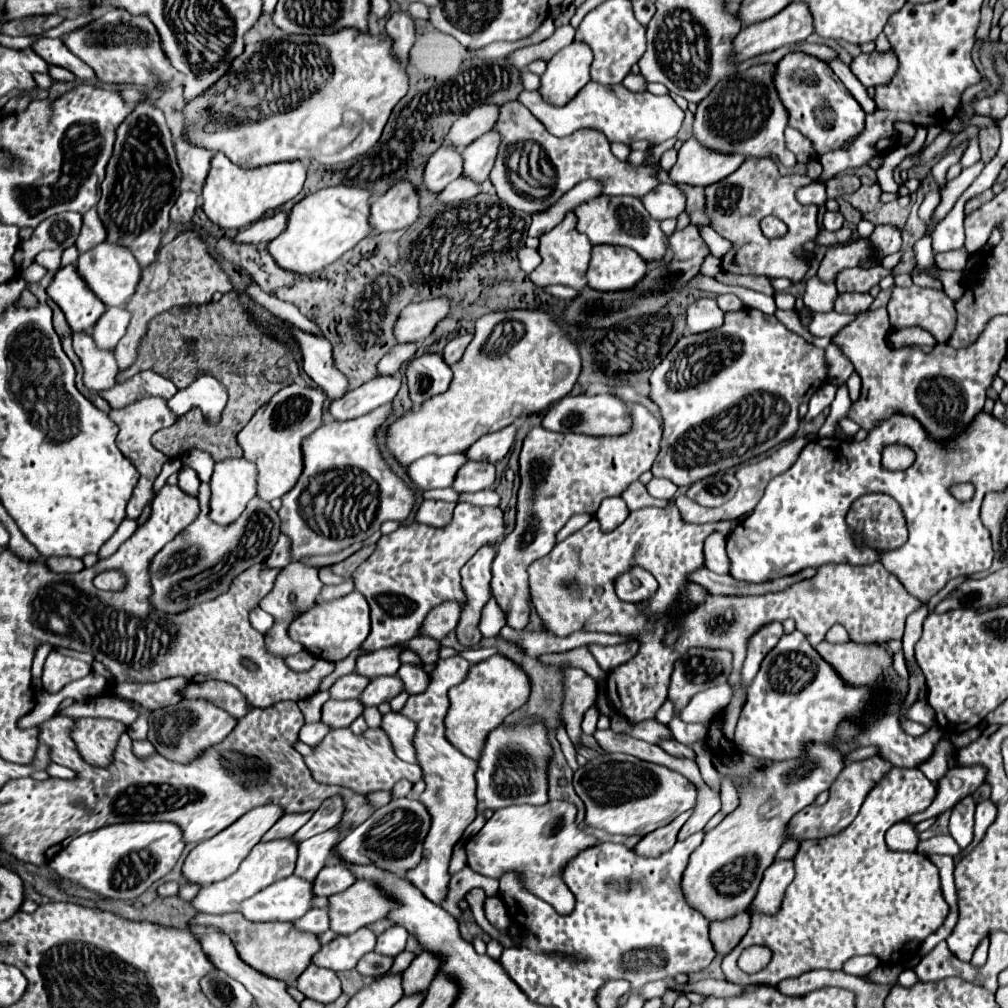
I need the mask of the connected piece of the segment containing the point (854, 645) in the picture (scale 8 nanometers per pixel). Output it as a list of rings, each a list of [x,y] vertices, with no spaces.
[[[821,642],[815,646],[819,654],[843,676],[845,682],[853,686],[861,686],[867,682],[875,682],[883,670],[893,664],[893,656],[879,644],[861,644],[861,642],[845,642],[831,644]]]

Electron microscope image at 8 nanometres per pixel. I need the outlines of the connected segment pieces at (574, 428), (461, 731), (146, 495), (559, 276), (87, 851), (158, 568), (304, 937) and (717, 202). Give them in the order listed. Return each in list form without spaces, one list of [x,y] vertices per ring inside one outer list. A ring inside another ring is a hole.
[[[599,394],[599,396],[567,396],[561,398],[551,410],[543,416],[541,426],[551,432],[579,432],[579,434],[591,434],[591,436],[603,436],[603,434],[623,434],[631,428],[631,420],[627,414],[625,402],[617,400],[611,394]]]
[[[495,654],[471,666],[465,682],[449,690],[449,710],[445,716],[445,736],[465,756],[479,760],[487,734],[497,728],[507,714],[523,706],[529,698],[529,680],[511,660]]]
[[[141,398],[135,404],[129,404],[129,406],[119,408],[119,410],[111,410],[109,418],[119,426],[119,436],[117,436],[119,450],[123,452],[125,458],[129,458],[133,462],[133,466],[141,474],[141,478],[139,478],[139,482],[137,482],[137,486],[133,490],[133,496],[131,496],[131,500],[127,504],[127,518],[139,518],[143,506],[151,498],[151,486],[153,486],[155,478],[159,476],[163,464],[167,462],[167,456],[161,454],[157,448],[153,448],[151,436],[157,430],[175,424],[177,416],[167,408],[167,400],[161,400],[161,398]]]
[[[567,212],[563,222],[555,226],[551,232],[543,234],[539,238],[539,254],[541,254],[541,264],[529,274],[531,282],[535,286],[549,286],[549,284],[563,284],[571,286],[575,290],[583,290],[587,286],[587,266],[591,260],[591,242],[587,242],[585,234],[579,234],[575,230],[575,214]]]
[[[121,822],[71,840],[51,858],[49,866],[61,878],[105,898],[135,900],[175,866],[183,846],[183,832],[173,822]]]
[[[209,484],[199,486],[199,518],[191,522],[181,534],[177,534],[167,548],[159,550],[155,554],[151,564],[151,606],[163,614],[179,614],[187,608],[193,608],[197,604],[203,604],[207,600],[213,600],[221,594],[225,594],[231,588],[231,582],[253,564],[265,562],[279,536],[279,516],[271,508],[269,502],[263,502],[259,498],[253,498],[243,514],[237,518],[237,522],[231,522],[231,526],[217,526],[209,520]]]
[[[233,912],[233,914],[221,914],[221,916],[211,916],[211,914],[195,914],[189,924],[205,924],[219,928],[223,934],[227,934],[243,962],[247,962],[251,968],[259,970],[265,976],[271,976],[275,980],[291,982],[301,976],[301,972],[311,964],[311,956],[319,950],[319,942],[315,934],[303,934],[293,928],[289,922],[265,922],[265,924],[255,924],[243,918],[243,914]]]
[[[763,158],[759,162],[747,160],[731,176],[707,186],[705,212],[711,222],[709,226],[719,236],[731,242],[731,250],[721,258],[721,270],[731,274],[763,274],[769,278],[791,278],[793,284],[803,280],[815,256],[811,250],[805,250],[805,244],[815,242],[819,234],[819,208],[799,204],[795,192],[811,182],[813,180],[809,176],[781,176],[777,164],[771,158]],[[765,216],[777,216],[779,220],[783,220],[789,228],[787,234],[777,240],[765,238],[759,228],[759,222]],[[799,252],[803,252],[803,258],[809,260],[803,262],[803,258],[799,258]]]

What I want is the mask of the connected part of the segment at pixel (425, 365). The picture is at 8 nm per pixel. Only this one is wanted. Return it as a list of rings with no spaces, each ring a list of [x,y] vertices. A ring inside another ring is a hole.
[[[423,352],[419,358],[413,358],[413,362],[407,364],[405,374],[415,408],[423,400],[447,390],[451,382],[451,368],[437,352]]]

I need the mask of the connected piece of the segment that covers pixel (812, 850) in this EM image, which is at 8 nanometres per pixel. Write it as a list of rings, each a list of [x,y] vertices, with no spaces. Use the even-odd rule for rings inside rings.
[[[891,768],[881,782],[867,794],[859,816],[843,830],[843,834],[827,836],[823,840],[805,840],[799,844],[795,860],[795,880],[789,884],[787,894],[783,898],[781,910],[773,916],[755,914],[751,918],[751,928],[743,936],[743,940],[723,958],[725,980],[747,986],[747,984],[769,984],[777,986],[781,980],[799,976],[809,970],[827,968],[841,970],[843,962],[853,956],[871,954],[879,962],[891,964],[907,964],[913,956],[917,956],[923,940],[933,934],[947,918],[949,904],[941,892],[941,880],[937,868],[931,860],[917,852],[893,852],[885,844],[885,830],[895,822],[929,808],[935,798],[935,784],[925,778],[925,774],[917,768]],[[753,944],[763,944],[773,950],[771,962],[757,974],[745,974],[737,966],[739,954]]]

